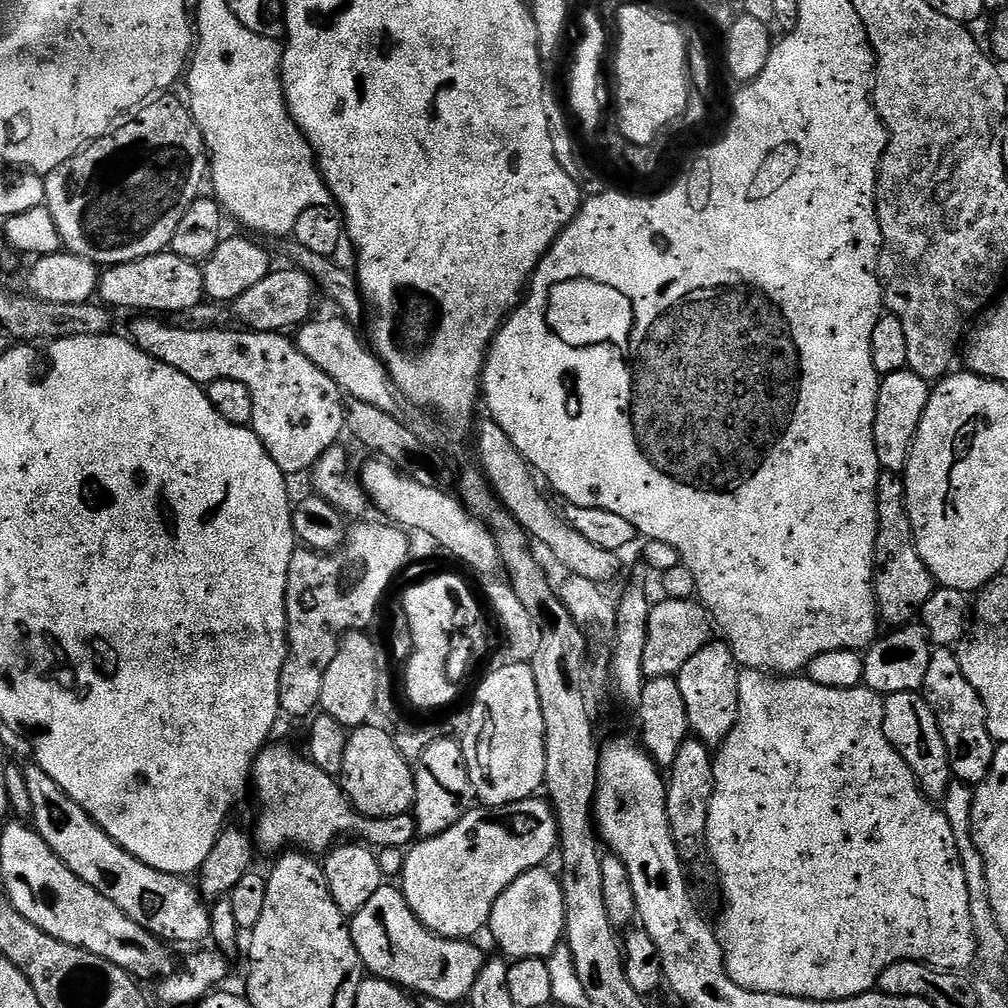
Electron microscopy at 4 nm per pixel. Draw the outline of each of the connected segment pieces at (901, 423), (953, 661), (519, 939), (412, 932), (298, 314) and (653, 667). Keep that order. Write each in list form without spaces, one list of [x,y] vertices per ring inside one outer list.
[[[910,371],[895,372],[883,377],[878,390],[878,406],[874,418],[874,442],[881,469],[903,473],[912,453],[912,443],[918,434],[922,414],[928,405],[929,381]]]
[[[937,647],[933,651],[923,691],[948,747],[953,777],[969,786],[981,784],[986,774],[990,774],[996,744],[986,726],[986,710],[982,698],[974,690],[974,686],[970,686],[966,674],[962,674],[960,657],[951,647]]]
[[[547,867],[532,868],[510,882],[494,902],[488,928],[505,957],[513,961],[547,958],[562,944],[566,936],[564,885]]]
[[[385,882],[380,885],[380,889],[358,910],[355,916],[351,917],[350,927],[354,946],[358,950],[360,960],[363,962],[365,969],[375,979],[389,980],[391,984],[398,984],[401,988],[409,993],[417,994],[429,1000],[437,1000],[445,1006],[452,1006],[459,1000],[467,1001],[472,994],[472,987],[476,982],[476,973],[482,970],[486,956],[472,945],[471,939],[451,940],[445,936],[435,936],[432,931],[424,927],[410,910],[406,902],[403,891],[399,887],[391,888],[391,883]]]
[[[288,266],[285,272],[269,271],[258,286],[250,286],[246,294],[234,301],[235,319],[240,319],[245,329],[253,332],[279,332],[287,333],[287,328],[299,329],[313,314],[312,307],[316,304],[318,287],[305,271],[299,271],[295,267]]]
[[[664,598],[664,601],[653,603],[648,637],[646,638],[646,654],[642,654],[642,670],[645,677],[676,676],[702,646],[713,639],[714,624],[710,613],[703,603],[696,598]]]

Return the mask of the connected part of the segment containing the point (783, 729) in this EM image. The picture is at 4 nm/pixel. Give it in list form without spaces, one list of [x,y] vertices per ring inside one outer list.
[[[757,668],[741,671],[740,713],[736,719],[736,725],[730,730],[730,734],[724,739],[724,743],[719,745],[714,756],[714,794],[710,798],[710,810],[706,820],[703,843],[708,844],[708,856],[712,859],[717,874],[720,875],[720,888],[724,891],[725,902],[728,903],[728,909],[725,910],[724,917],[720,920],[720,926],[718,925],[720,944],[724,947],[724,969],[728,971],[732,981],[746,990],[761,992],[762,994],[793,996],[803,1000],[845,1000],[873,991],[880,983],[882,970],[886,970],[886,966],[894,966],[894,962],[916,960],[920,964],[931,964],[934,968],[968,970],[964,968],[970,967],[972,960],[974,964],[977,959],[976,931],[970,914],[970,890],[966,890],[966,873],[962,871],[962,862],[958,858],[958,846],[954,842],[954,830],[950,830],[950,822],[946,818],[946,814],[925,796],[924,789],[916,781],[916,775],[910,770],[908,763],[900,757],[898,750],[894,750],[894,746],[886,738],[884,733],[884,702],[885,697],[881,696],[879,692],[873,692],[867,686],[851,688],[850,690],[834,690],[826,686],[818,686],[813,680],[801,678],[796,674],[781,678],[771,672],[760,672]]]

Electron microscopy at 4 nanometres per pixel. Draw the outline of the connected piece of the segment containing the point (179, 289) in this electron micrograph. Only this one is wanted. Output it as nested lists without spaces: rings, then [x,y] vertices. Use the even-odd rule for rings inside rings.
[[[165,250],[134,262],[105,267],[98,296],[112,310],[129,308],[136,312],[132,314],[175,314],[205,303],[204,273],[199,263]]]

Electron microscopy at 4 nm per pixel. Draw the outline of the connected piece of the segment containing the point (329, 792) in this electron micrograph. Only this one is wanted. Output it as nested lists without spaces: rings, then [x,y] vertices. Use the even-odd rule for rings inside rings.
[[[272,742],[256,758],[251,779],[254,792],[260,799],[260,817],[254,827],[254,840],[268,852],[280,854],[289,846],[309,854],[324,854],[337,842],[349,837],[359,837],[373,849],[407,849],[417,839],[416,818],[412,812],[403,812],[386,818],[361,816],[352,806],[341,781],[326,774],[307,755],[295,752],[288,744]]]

